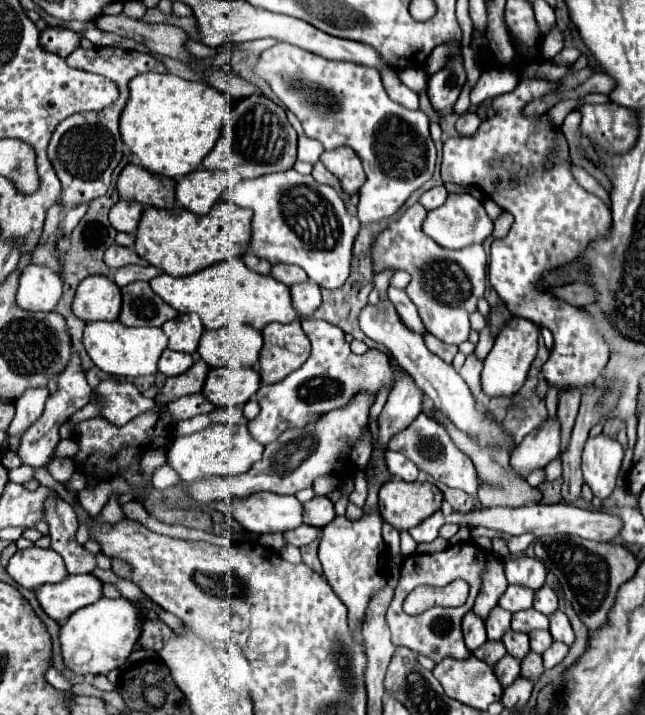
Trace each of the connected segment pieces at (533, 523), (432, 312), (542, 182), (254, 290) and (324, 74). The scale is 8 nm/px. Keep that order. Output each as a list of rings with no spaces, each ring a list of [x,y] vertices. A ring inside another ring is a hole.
[[[529,504],[521,508],[479,508],[473,512],[457,512],[457,510],[445,510],[445,522],[447,524],[457,524],[457,526],[485,526],[493,530],[501,530],[507,534],[525,534],[531,532],[537,538],[541,536],[555,536],[555,534],[571,534],[571,536],[581,536],[585,540],[595,540],[595,542],[609,542],[613,540],[619,530],[621,530],[621,520],[613,514],[607,512],[597,512],[597,510],[583,510],[571,504]]]
[[[413,204],[407,212],[389,224],[373,244],[373,260],[377,272],[385,268],[405,270],[413,276],[405,288],[407,296],[417,306],[417,312],[433,336],[447,344],[459,346],[469,336],[469,314],[477,308],[477,300],[485,292],[485,264],[487,254],[481,244],[467,246],[465,250],[447,250],[423,234],[423,220],[427,210],[421,204]]]
[[[521,80],[519,82],[519,86],[513,90],[513,92],[509,92],[509,94],[503,94],[503,96],[497,96],[495,100],[493,100],[493,108],[497,110],[497,114],[493,116],[493,120],[485,120],[481,126],[479,126],[479,130],[471,136],[471,138],[463,138],[463,140],[459,140],[459,138],[451,138],[451,140],[447,140],[445,144],[443,144],[443,164],[441,164],[441,178],[443,178],[443,182],[455,182],[455,184],[461,184],[461,186],[467,186],[467,184],[471,184],[471,186],[477,186],[477,188],[481,188],[487,196],[491,196],[503,210],[507,210],[507,212],[511,212],[513,216],[515,216],[515,222],[513,222],[513,226],[511,226],[511,230],[509,230],[509,234],[505,236],[505,238],[499,238],[499,240],[493,240],[493,244],[491,244],[491,256],[489,256],[489,282],[491,282],[491,286],[495,288],[495,292],[507,302],[507,308],[515,314],[515,316],[521,316],[521,318],[529,318],[529,320],[533,320],[535,324],[539,324],[539,326],[543,326],[543,328],[549,328],[551,332],[553,332],[553,338],[555,338],[555,344],[553,344],[553,350],[551,350],[551,354],[549,354],[549,360],[543,364],[543,378],[547,380],[547,384],[549,386],[555,386],[555,388],[559,388],[559,392],[565,392],[567,388],[579,388],[579,390],[583,390],[583,388],[587,388],[587,386],[591,386],[591,384],[595,384],[599,378],[601,378],[601,372],[603,372],[603,368],[605,368],[605,364],[607,364],[607,360],[609,360],[609,346],[601,340],[601,336],[597,334],[597,328],[595,328],[595,324],[593,324],[593,320],[591,320],[591,316],[587,314],[587,312],[583,312],[583,310],[579,310],[579,308],[575,308],[575,306],[569,306],[569,304],[565,304],[565,302],[561,302],[561,300],[557,300],[557,298],[553,298],[551,294],[543,294],[543,292],[539,292],[537,288],[535,288],[535,282],[541,278],[541,274],[543,272],[547,272],[547,270],[551,270],[551,268],[559,268],[559,266],[565,266],[565,264],[569,264],[573,258],[577,258],[579,254],[581,254],[581,250],[585,250],[585,246],[591,242],[591,240],[595,240],[597,236],[603,236],[603,234],[607,234],[609,232],[609,228],[611,228],[611,210],[609,210],[609,206],[601,200],[601,198],[597,198],[595,194],[589,194],[587,190],[583,190],[577,182],[575,182],[575,178],[571,176],[571,170],[569,170],[569,162],[561,162],[561,160],[555,160],[553,158],[553,154],[551,154],[551,150],[553,150],[553,138],[555,138],[555,128],[551,128],[551,124],[547,124],[547,118],[545,116],[533,116],[533,118],[527,118],[527,116],[523,116],[523,106],[529,102],[529,100],[533,100],[533,98],[541,98],[541,96],[545,96],[549,90],[553,90],[557,84],[555,82],[547,82],[547,80]],[[547,158],[553,158],[553,162],[555,162],[555,166],[547,172],[547,170],[543,170],[543,162],[547,160]]]
[[[231,258],[213,264],[187,278],[173,278],[169,274],[161,274],[153,278],[149,284],[153,292],[157,292],[177,312],[199,314],[207,330],[219,330],[223,326],[231,326],[233,322],[251,324],[257,330],[263,330],[271,322],[289,324],[297,320],[297,310],[291,304],[289,286],[275,280],[273,276],[249,270],[241,258]]]
[[[279,42],[259,56],[255,72],[267,80],[267,84],[277,94],[277,98],[283,100],[283,104],[299,118],[309,138],[319,140],[325,146],[325,150],[331,150],[337,146],[349,146],[357,152],[367,176],[366,182],[358,193],[357,216],[361,224],[371,224],[371,222],[391,218],[407,202],[407,198],[433,176],[435,144],[431,136],[427,138],[429,134],[427,116],[421,110],[407,110],[395,104],[383,88],[379,70],[367,68],[355,62],[327,60],[303,48],[295,48],[287,42]]]

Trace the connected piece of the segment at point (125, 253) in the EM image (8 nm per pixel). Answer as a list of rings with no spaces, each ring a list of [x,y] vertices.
[[[113,244],[107,252],[105,252],[105,264],[113,270],[127,266],[127,264],[141,264],[145,266],[147,260],[143,260],[141,256],[137,256],[137,252],[133,248],[125,248],[125,246],[117,246]]]

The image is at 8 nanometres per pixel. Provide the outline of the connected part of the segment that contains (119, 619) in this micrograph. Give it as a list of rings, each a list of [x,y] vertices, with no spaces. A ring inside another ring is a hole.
[[[123,596],[101,598],[95,604],[77,610],[61,626],[59,638],[61,638],[65,666],[73,672],[85,674],[87,678],[121,668],[141,636],[141,624],[143,624],[143,616],[139,608]]]

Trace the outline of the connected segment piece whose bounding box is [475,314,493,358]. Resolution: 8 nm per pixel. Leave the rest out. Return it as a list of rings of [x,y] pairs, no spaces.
[[[489,314],[485,316],[485,320],[487,320],[487,324],[485,324],[485,328],[479,332],[479,342],[477,342],[477,348],[475,348],[475,354],[477,354],[479,358],[485,358],[487,352],[491,350],[491,346],[493,346],[493,336],[491,336],[491,332],[489,332]]]

